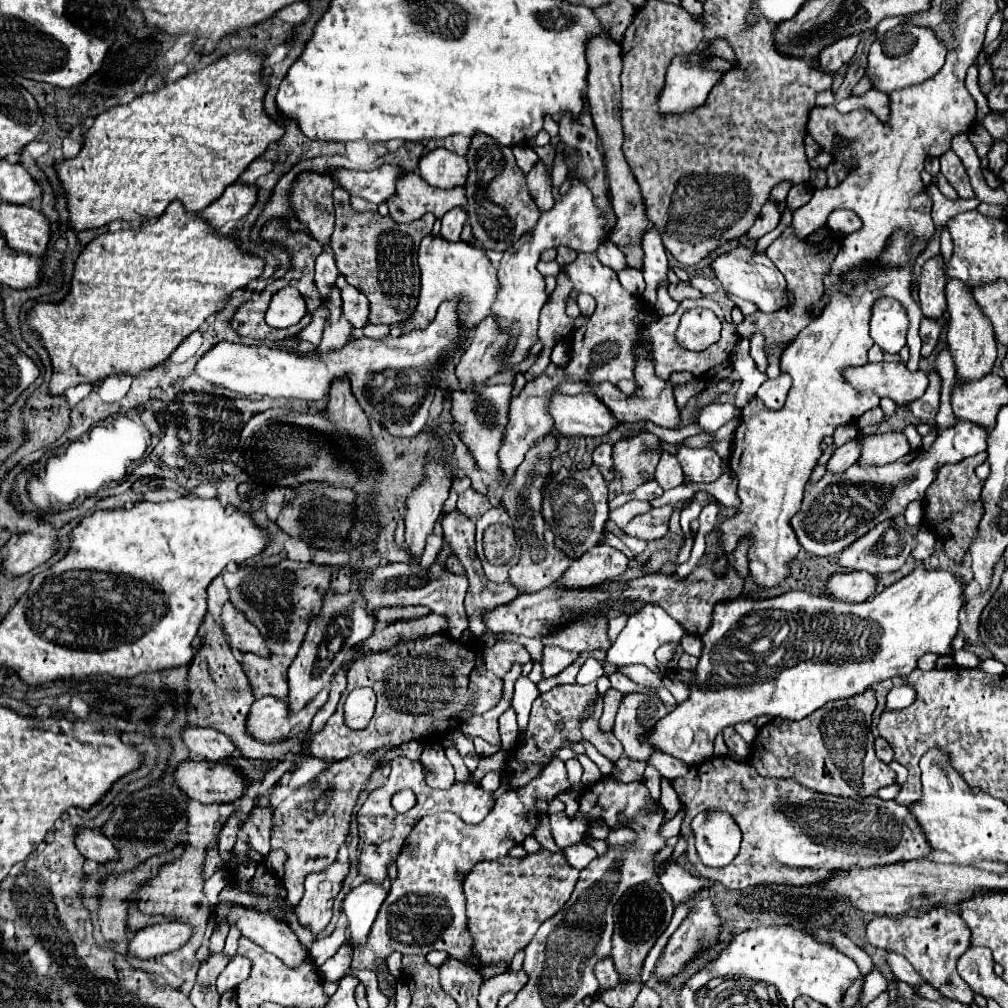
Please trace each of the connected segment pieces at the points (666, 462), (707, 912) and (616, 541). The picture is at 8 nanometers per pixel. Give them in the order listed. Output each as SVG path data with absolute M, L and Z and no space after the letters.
M663 452L661 454L661 460L659 460L659 466L657 466L657 472L655 472L655 480L661 484L663 490L669 490L669 488L675 488L679 484L683 484L683 470L679 468L679 462L673 454L669 452Z
M709 898L699 900L689 916L683 920L683 924L675 930L675 934L669 938L669 944L663 950L663 956L657 964L657 978L665 982L669 976L679 974L685 964L695 958L695 952L705 950L717 942L717 930L719 930L719 918L715 914L715 908Z
M612 533L604 534L603 543L617 548L623 552L629 560L634 559L637 556L635 552L631 551L626 545L623 544L623 541L618 536Z

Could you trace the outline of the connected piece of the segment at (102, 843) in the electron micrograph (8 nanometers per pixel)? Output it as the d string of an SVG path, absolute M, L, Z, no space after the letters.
M77 828L75 834L75 844L77 850L85 856L91 858L95 862L107 862L117 858L117 850L111 844L111 840L107 836L103 836L99 830L91 830L91 828Z

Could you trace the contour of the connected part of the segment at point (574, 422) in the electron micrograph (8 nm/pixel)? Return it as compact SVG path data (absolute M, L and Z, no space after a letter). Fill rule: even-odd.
M555 394L549 400L549 414L555 430L567 438L603 436L617 424L611 410L593 394Z

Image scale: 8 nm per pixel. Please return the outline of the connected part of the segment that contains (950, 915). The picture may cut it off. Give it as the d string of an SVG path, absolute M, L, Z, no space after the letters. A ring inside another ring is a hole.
M935 906L923 916L877 916L867 924L867 942L883 944L885 950L905 956L913 964L913 968L945 998L953 998L963 1004L973 1002L975 994L971 992L971 988L967 988L955 968L957 960L971 946L971 930L955 910L947 906Z

